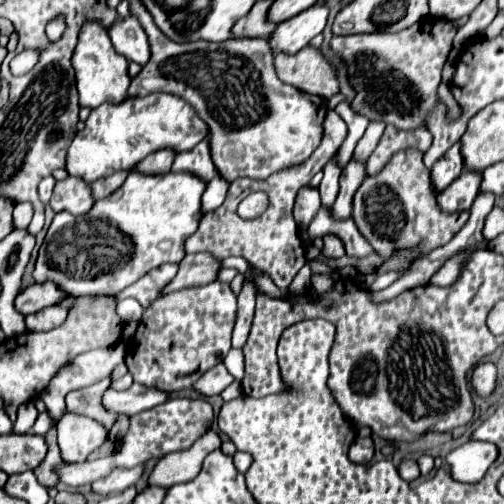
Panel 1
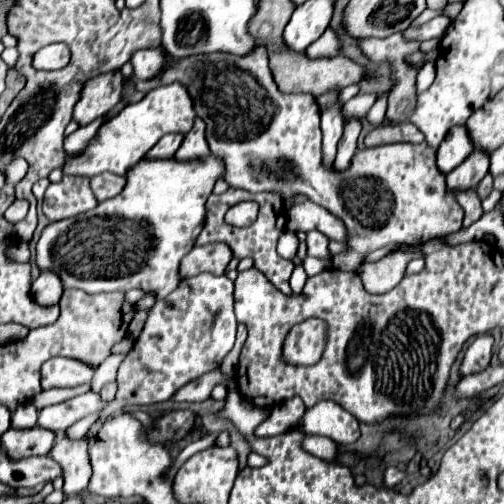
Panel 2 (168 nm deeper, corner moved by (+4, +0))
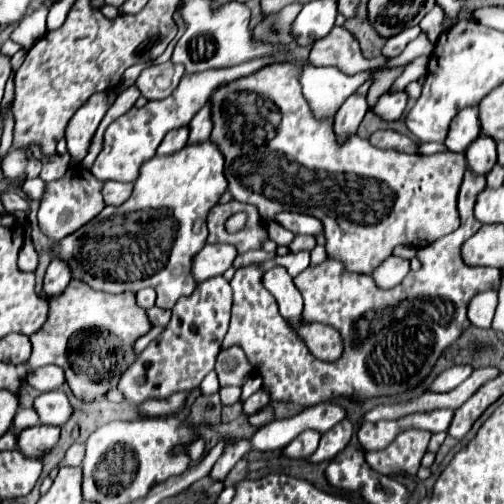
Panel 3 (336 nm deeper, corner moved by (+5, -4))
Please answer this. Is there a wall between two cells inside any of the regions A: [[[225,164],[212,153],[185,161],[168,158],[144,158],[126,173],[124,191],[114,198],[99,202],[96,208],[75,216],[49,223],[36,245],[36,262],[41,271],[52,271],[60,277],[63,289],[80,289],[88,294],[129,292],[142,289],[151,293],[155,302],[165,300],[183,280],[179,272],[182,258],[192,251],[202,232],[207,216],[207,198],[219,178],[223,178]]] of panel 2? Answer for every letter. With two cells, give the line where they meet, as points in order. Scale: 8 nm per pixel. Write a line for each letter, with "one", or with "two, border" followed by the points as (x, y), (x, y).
A: one

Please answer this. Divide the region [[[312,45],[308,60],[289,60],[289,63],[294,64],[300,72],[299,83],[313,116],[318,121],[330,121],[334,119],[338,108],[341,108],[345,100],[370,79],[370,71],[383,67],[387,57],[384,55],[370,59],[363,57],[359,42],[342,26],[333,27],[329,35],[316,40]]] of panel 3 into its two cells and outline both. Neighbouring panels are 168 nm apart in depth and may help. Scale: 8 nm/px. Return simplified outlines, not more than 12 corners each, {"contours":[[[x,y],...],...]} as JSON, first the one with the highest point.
{"contours":[[[345,27],[316,40],[313,66],[348,75],[383,67],[384,55],[366,59]],[[334,66],[298,68],[303,96],[318,121],[333,120],[370,79]]]}

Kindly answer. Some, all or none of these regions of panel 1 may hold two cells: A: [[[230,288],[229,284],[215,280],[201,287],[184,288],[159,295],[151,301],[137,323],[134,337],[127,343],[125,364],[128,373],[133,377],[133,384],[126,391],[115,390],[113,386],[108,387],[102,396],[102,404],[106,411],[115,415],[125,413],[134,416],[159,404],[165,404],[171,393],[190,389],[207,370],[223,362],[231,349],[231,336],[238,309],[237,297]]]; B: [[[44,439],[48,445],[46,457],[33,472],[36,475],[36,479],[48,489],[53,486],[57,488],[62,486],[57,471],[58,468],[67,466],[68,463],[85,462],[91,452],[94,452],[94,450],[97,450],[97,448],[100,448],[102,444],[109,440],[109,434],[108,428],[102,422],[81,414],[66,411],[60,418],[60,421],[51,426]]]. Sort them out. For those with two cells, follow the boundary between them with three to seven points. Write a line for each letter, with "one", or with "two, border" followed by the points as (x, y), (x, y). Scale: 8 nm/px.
A: two, border (133, 383), (137, 382), (155, 386), (170, 393)
B: two, border (54, 424), (60, 455), (69, 462)

